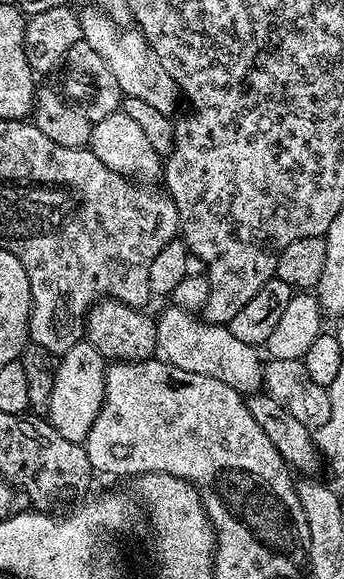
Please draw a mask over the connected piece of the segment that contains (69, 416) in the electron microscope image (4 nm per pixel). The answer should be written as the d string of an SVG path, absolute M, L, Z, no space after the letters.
M87 338L80 339L59 357L46 419L58 434L62 434L62 438L66 438L66 442L83 444L90 434L90 426L94 426L94 418L98 418L98 410L102 410L105 371L104 356L90 346Z

